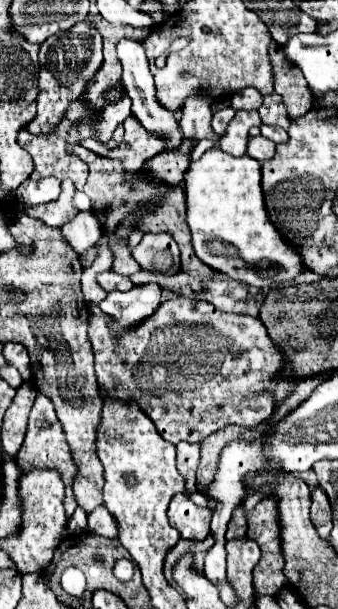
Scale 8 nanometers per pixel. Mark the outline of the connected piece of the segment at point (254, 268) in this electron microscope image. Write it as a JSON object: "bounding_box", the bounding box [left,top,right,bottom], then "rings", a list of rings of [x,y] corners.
{"bounding_box":[184,147,306,287],"rings":[[[212,147],[198,163],[188,167],[184,185],[188,227],[200,261],[254,287],[272,287],[272,283],[292,281],[306,271],[300,247],[284,239],[274,223],[270,223],[262,193],[262,171],[256,159],[248,155],[232,157]]]}

